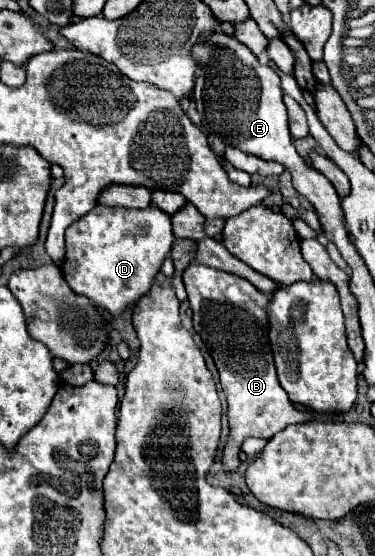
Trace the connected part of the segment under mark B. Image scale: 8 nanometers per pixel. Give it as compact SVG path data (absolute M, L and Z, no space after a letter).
M189 265L183 273L183 283L193 311L193 327L201 335L219 369L221 387L227 397L231 433L223 451L223 465L227 469L235 469L239 465L239 445L245 437L268 440L291 423L311 421L313 415L309 411L295 409L277 381L273 353L269 347L269 297L247 279L207 265Z

